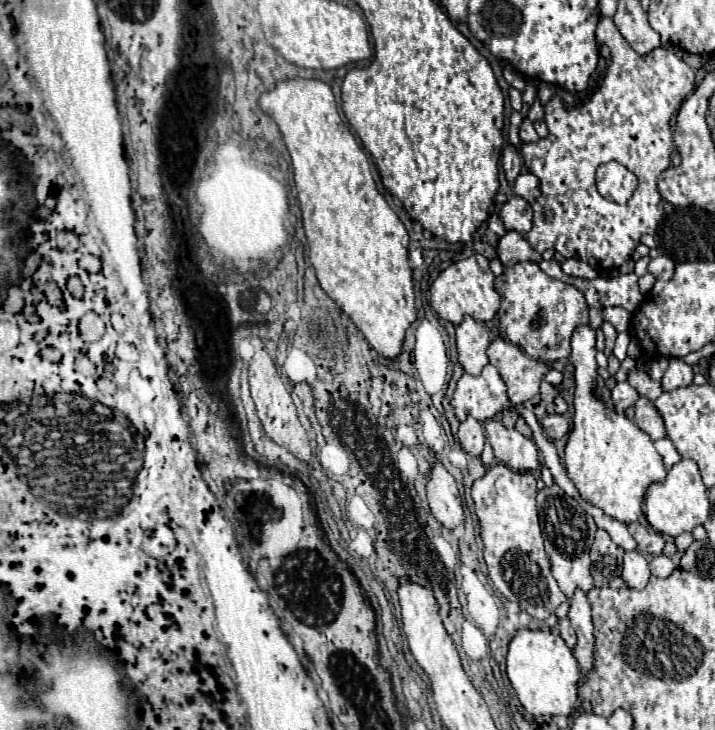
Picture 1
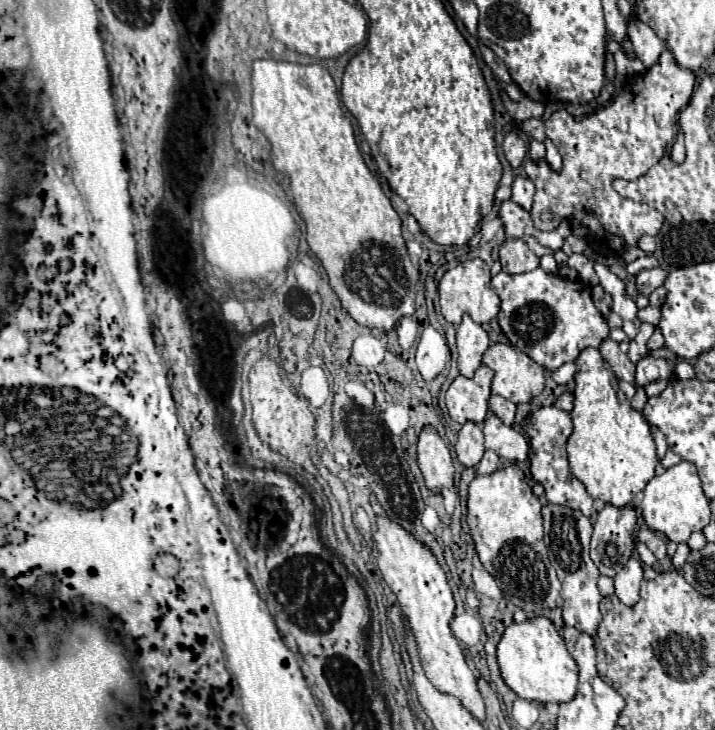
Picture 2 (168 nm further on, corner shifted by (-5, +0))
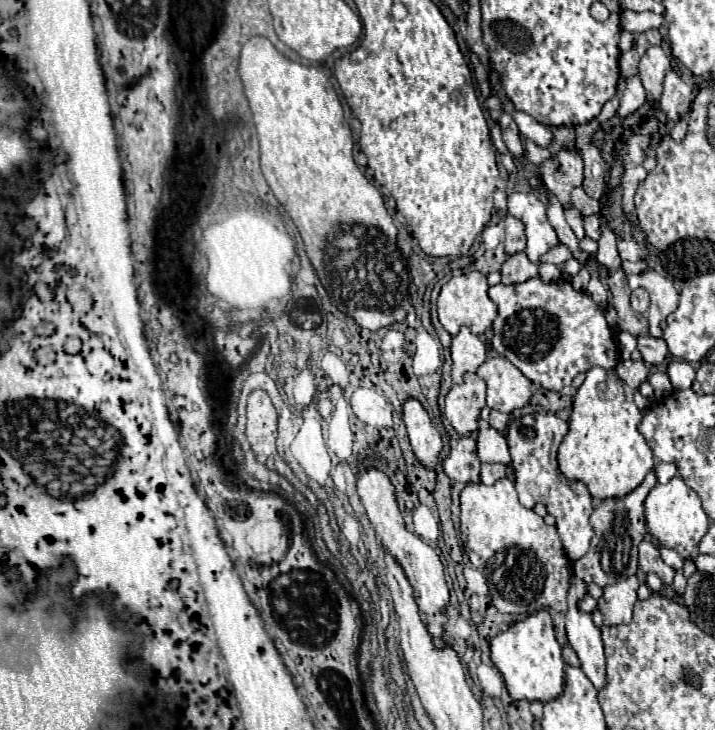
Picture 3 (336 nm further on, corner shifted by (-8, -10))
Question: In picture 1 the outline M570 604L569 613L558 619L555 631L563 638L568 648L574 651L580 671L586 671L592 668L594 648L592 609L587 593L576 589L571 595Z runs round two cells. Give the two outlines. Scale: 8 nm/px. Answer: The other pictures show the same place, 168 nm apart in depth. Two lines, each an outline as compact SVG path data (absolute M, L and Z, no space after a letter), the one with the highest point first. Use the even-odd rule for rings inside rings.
M576 589L571 595L570 604L566 617L577 635L574 655L575 659L578 660L580 671L586 671L592 668L594 648L592 609L588 602L587 593L582 589Z
M567 617L558 619L555 631L559 634L559 636L561 636L561 638L563 638L563 641L567 644L568 648L574 651L577 645L577 635L574 633L573 626L571 626Z

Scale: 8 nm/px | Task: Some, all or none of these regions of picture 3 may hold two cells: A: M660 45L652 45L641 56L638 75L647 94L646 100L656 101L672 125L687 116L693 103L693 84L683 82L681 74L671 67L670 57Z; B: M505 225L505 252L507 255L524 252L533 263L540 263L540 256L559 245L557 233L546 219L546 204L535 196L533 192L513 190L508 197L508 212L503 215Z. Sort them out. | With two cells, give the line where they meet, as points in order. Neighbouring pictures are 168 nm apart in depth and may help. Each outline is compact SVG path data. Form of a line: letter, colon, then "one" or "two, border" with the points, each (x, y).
A: two, border (672, 69), (663, 76), (661, 85), (663, 89), (658, 101)
B: two, border (507, 213), (516, 217), (524, 225), (526, 237), (524, 250)

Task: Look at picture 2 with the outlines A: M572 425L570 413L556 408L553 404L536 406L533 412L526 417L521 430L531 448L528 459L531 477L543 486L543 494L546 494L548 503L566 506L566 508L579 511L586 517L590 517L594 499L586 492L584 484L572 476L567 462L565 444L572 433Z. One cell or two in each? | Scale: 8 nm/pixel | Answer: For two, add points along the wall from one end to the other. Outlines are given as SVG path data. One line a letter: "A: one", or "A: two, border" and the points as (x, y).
A: one

